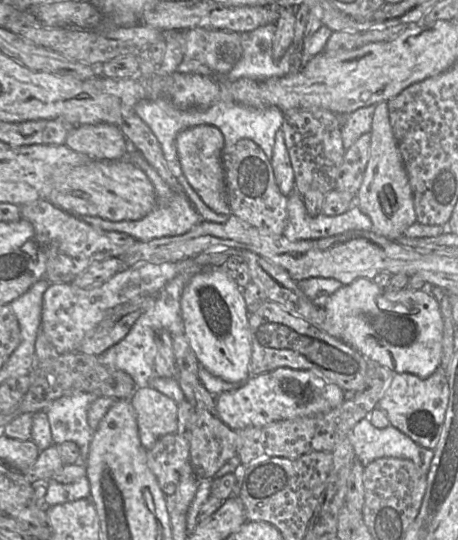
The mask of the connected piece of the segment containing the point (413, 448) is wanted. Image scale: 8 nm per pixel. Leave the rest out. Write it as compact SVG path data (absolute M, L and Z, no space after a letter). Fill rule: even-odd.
M369 418L354 426L349 441L357 460L365 467L379 458L400 458L412 461L427 473L434 455L433 450L418 445L392 425L382 429L374 427Z

